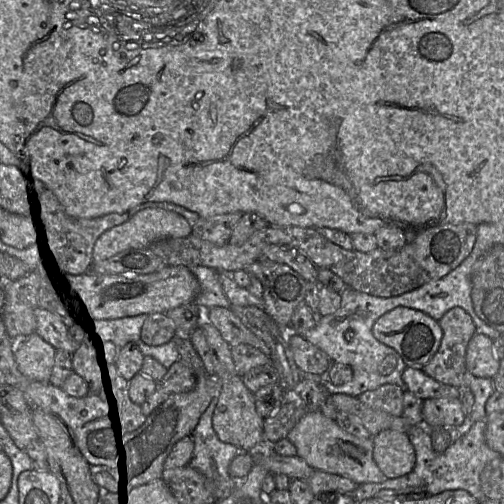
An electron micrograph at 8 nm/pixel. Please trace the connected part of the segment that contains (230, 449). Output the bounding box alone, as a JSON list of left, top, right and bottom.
[189,398,240,501]

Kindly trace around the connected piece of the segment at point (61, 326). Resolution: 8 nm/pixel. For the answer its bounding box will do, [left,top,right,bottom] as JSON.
[35,308,72,352]

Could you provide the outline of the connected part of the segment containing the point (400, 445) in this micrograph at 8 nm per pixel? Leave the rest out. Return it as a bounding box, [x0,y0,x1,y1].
[372,430,416,479]

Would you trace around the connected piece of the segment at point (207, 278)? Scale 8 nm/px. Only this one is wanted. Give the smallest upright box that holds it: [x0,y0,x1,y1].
[188,266,231,310]

